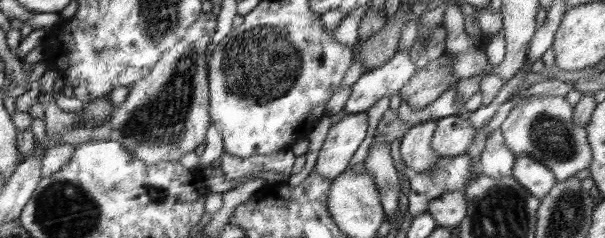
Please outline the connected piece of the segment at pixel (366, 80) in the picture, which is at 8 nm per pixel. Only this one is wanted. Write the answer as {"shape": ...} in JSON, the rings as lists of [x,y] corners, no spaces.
{"shape":[[[410,49],[396,52],[384,65],[367,70],[352,85],[352,92],[343,109],[347,114],[367,112],[374,103],[398,93],[412,76]]]}

